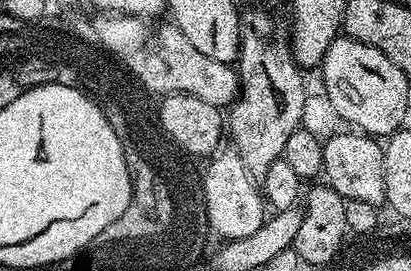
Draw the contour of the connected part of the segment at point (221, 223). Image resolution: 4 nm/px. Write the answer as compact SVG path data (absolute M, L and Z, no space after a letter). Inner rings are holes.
M233 150L222 151L215 151L209 157L210 165L206 172L204 168L201 173L209 231L214 236L222 236L223 241L248 238L248 234L256 234L256 230L260 230L262 221L268 215L268 208L255 177L248 174L240 154Z

